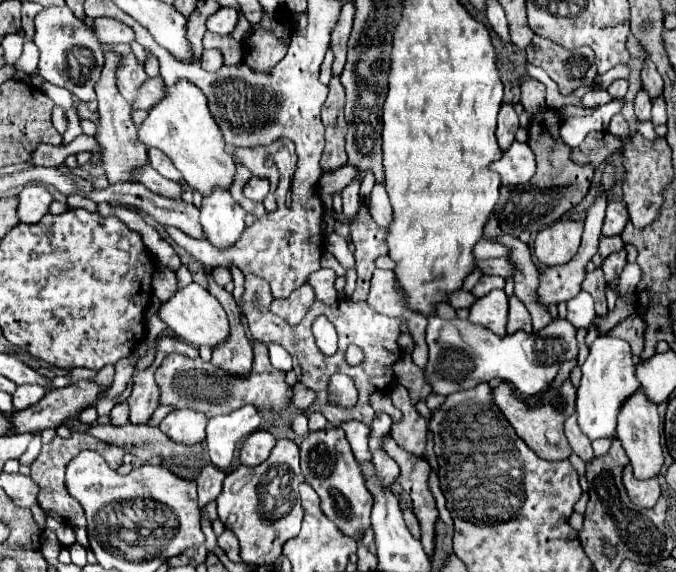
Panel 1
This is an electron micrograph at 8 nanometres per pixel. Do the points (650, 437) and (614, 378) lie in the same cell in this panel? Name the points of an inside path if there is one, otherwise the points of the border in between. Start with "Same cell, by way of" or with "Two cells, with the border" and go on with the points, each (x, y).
Two cells, with the border (615, 438), (617, 428), (617, 415), (619, 409), (622, 407), (622, 404), (634, 392), (636, 392), (636, 390), (641, 389)

